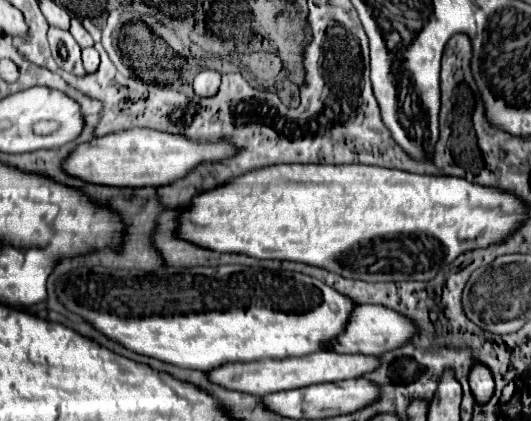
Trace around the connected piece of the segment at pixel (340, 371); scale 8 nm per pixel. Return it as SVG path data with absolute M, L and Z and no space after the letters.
M314 352L312 356L302 356L300 360L256 360L256 364L224 364L224 368L214 368L206 372L212 384L218 384L228 390L238 390L254 396L264 396L278 390L288 388L302 388L308 384L320 382L336 382L348 378L360 378L366 372L378 368L376 356L362 356L362 354L336 354L336 352Z

